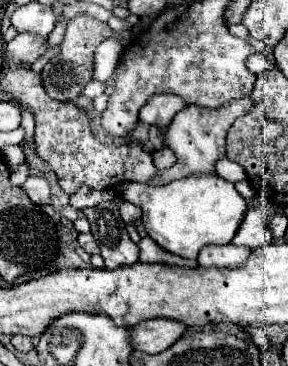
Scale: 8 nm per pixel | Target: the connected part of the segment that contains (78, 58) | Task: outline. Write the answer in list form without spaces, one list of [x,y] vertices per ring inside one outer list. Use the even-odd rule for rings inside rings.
[[[75,16],[73,20],[67,22],[65,38],[61,42],[61,52],[51,58],[41,76],[43,76],[43,86],[47,94],[53,100],[63,100],[63,102],[73,102],[85,88],[87,82],[93,80],[93,64],[95,64],[95,48],[111,36],[111,28],[107,30],[105,22],[99,22],[91,16]]]

